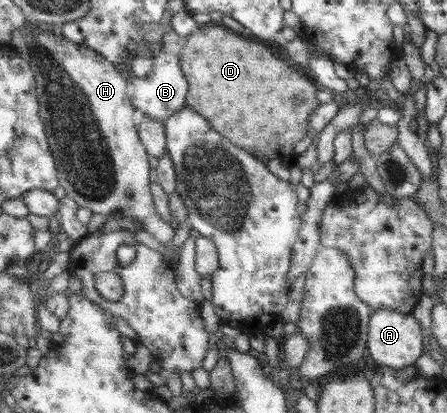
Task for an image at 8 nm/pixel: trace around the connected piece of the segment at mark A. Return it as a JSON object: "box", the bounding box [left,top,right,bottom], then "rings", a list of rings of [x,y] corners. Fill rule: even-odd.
{"box":[366,308,423,369],"rings":[[[383,308],[372,311],[366,330],[366,347],[369,358],[377,366],[382,365],[391,369],[401,369],[413,365],[422,353],[421,338],[423,335],[420,327],[411,313],[401,314],[396,310]]]}

